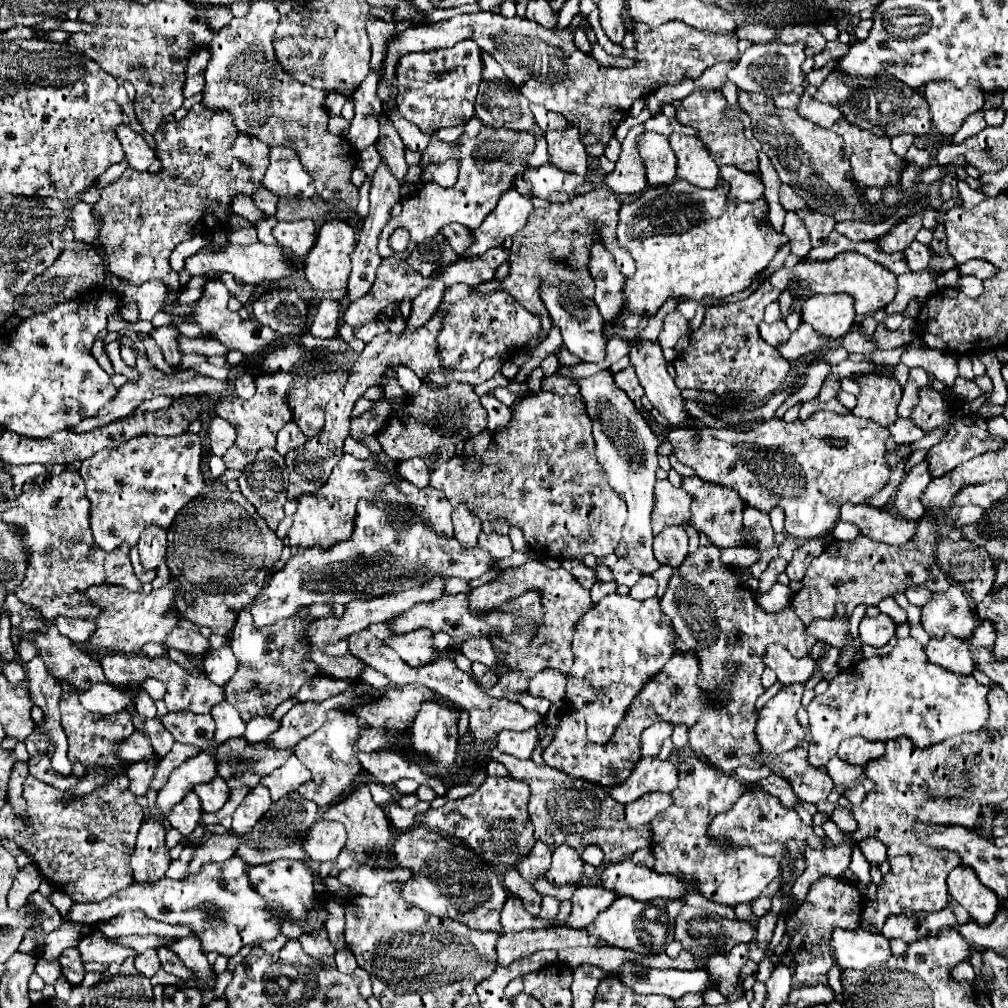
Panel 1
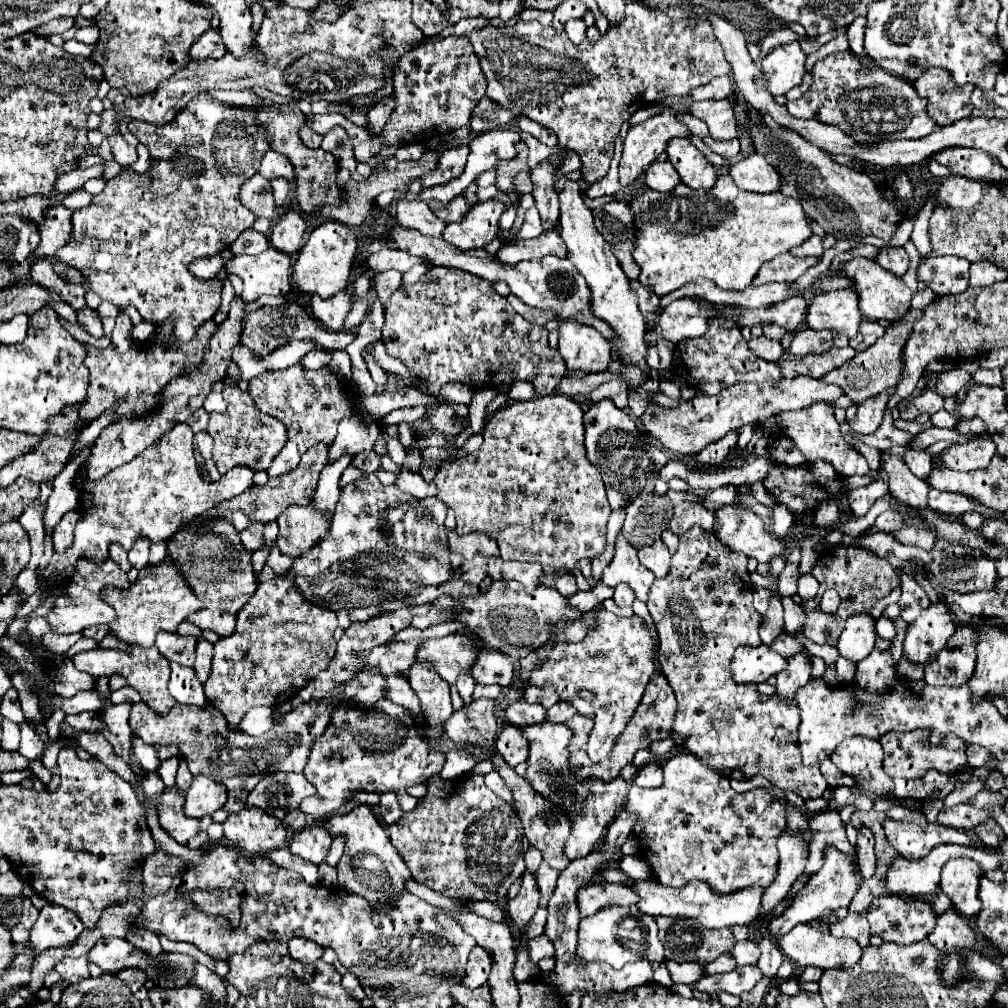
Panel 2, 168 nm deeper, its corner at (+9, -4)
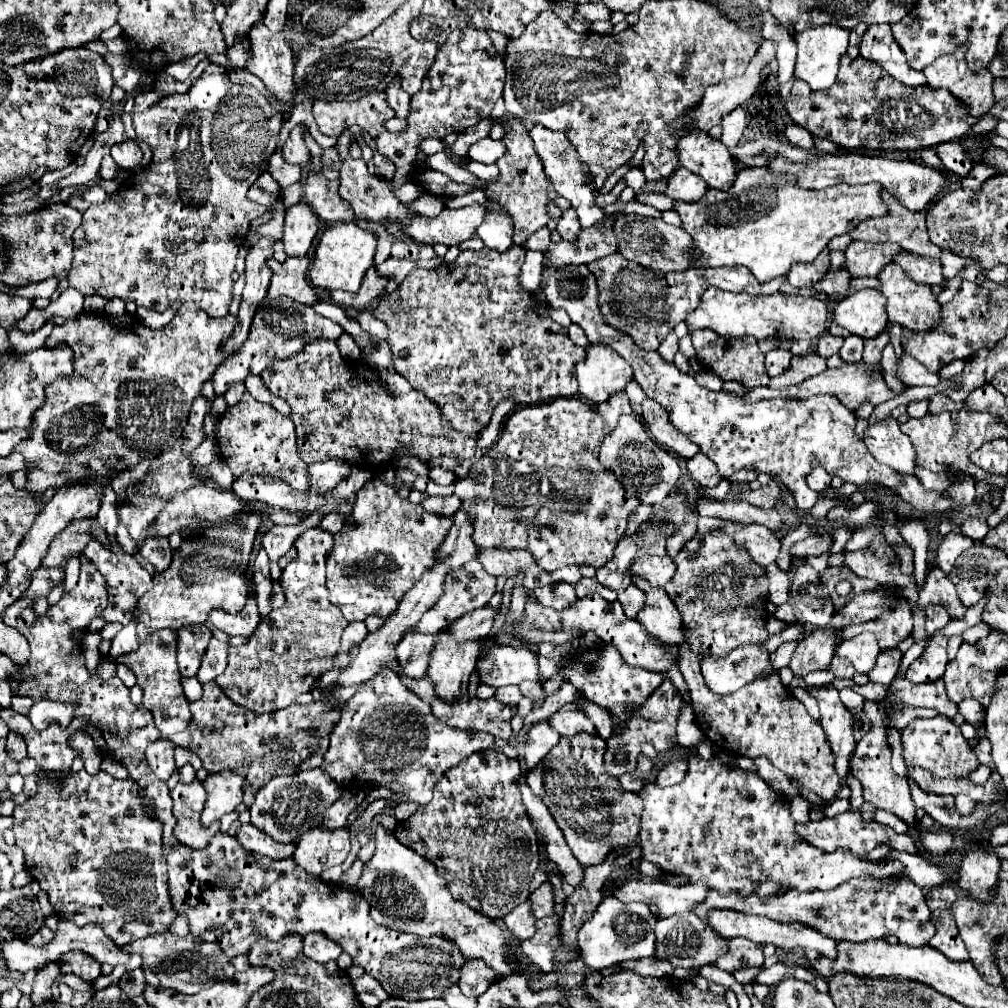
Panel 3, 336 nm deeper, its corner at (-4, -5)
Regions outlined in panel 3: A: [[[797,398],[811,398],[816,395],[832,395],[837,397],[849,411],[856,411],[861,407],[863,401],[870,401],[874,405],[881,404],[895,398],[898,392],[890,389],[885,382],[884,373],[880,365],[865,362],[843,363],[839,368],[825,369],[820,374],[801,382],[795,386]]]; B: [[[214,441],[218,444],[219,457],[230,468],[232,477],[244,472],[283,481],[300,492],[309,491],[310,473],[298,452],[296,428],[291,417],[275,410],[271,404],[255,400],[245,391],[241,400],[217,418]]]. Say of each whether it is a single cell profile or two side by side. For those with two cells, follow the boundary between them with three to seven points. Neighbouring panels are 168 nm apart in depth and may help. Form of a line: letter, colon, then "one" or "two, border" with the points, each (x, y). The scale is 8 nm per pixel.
A: one
B: one

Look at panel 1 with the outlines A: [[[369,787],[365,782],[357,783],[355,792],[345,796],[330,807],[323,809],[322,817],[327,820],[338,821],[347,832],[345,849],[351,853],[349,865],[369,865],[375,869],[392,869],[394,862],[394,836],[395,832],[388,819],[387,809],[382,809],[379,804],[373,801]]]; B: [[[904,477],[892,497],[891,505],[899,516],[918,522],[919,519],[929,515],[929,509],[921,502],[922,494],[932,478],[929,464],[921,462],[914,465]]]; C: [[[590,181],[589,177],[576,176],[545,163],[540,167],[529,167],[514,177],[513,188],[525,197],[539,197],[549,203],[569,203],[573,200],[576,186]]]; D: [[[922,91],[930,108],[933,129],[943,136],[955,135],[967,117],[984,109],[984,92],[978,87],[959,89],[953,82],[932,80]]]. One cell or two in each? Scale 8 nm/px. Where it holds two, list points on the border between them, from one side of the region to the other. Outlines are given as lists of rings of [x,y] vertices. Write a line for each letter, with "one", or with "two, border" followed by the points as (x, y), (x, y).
A: one
B: one
C: one
D: one

